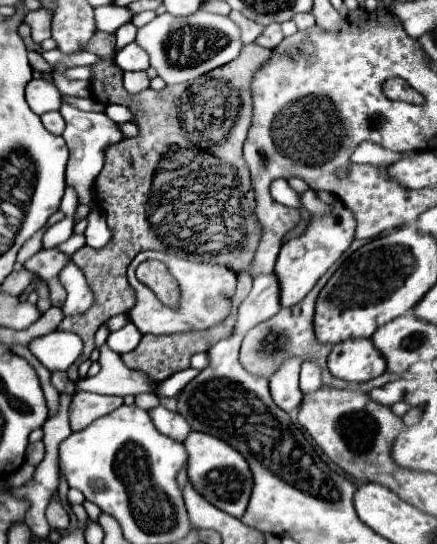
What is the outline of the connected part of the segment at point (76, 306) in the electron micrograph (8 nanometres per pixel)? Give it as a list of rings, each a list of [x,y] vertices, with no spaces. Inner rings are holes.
[[[68,260],[66,266],[62,268],[60,282],[68,292],[68,298],[66,298],[64,308],[62,308],[64,314],[70,316],[84,313],[84,310],[92,304],[92,296],[90,296],[92,292],[84,280],[84,274],[80,272],[80,268],[72,260]]]

